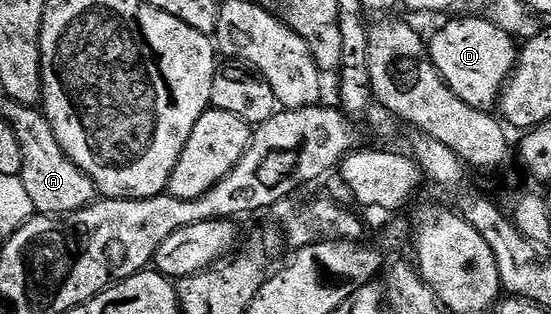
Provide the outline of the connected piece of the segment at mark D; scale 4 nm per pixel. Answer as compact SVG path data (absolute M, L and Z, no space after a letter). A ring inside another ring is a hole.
M469 17L466 21L446 20L449 22L433 38L428 38L427 48L430 63L437 68L447 87L451 87L463 103L489 111L498 104L505 82L513 74L519 49L514 38L494 25L492 20L482 17Z

